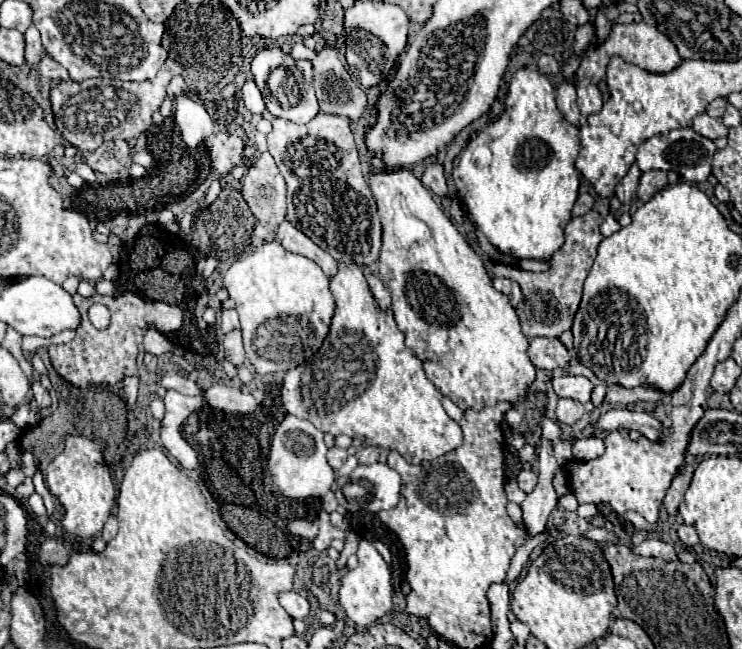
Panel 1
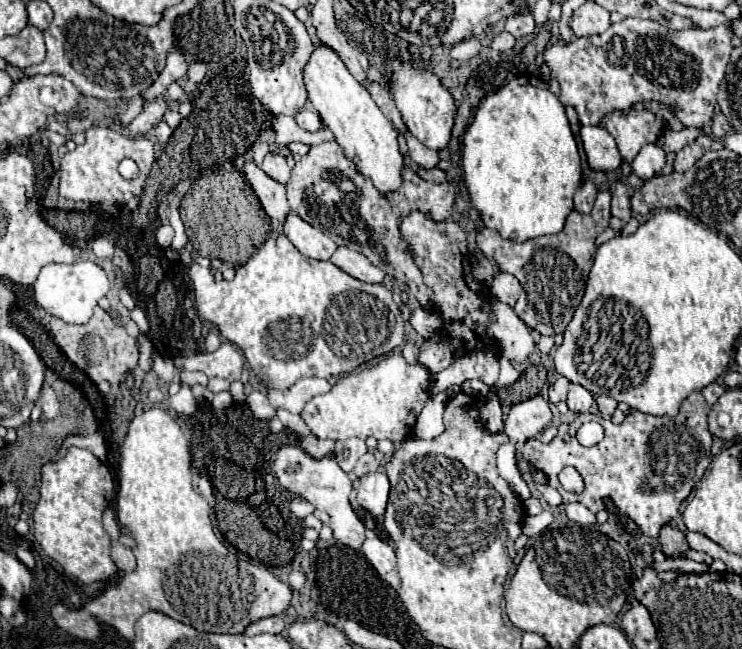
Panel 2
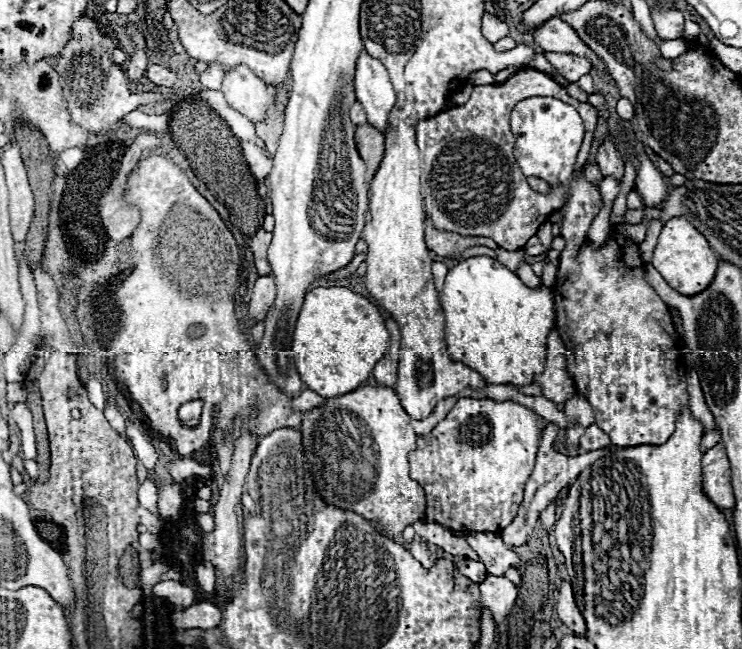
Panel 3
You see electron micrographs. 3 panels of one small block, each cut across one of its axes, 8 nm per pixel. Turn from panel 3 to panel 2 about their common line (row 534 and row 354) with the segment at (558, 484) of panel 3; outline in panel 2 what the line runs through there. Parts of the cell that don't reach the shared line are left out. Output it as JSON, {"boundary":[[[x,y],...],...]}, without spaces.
{"boundary":[[[488,304],[486,312],[492,312],[496,316],[496,322],[488,322],[486,334],[500,346],[500,354],[510,362],[528,360],[536,346],[530,328],[514,314],[508,304]]]}

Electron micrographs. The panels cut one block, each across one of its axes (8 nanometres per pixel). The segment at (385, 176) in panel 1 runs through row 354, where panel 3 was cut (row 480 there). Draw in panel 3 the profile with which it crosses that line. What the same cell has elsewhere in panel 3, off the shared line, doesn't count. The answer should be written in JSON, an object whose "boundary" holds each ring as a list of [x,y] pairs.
{"boundary":[[[462,398],[456,402],[456,406],[446,414],[446,418],[442,422],[436,424],[436,428],[428,434],[428,436],[418,436],[418,446],[416,450],[410,454],[410,476],[424,488],[426,492],[426,514],[424,518],[426,520],[434,520],[438,522],[440,526],[444,528],[450,528],[450,530],[458,530],[458,532],[502,532],[514,518],[516,518],[516,512],[522,504],[522,494],[524,494],[524,486],[532,474],[532,468],[534,468],[534,462],[536,462],[536,452],[538,452],[538,446],[540,446],[540,436],[542,436],[542,430],[538,426],[538,420],[540,416],[514,402],[514,400],[504,400],[504,402],[496,402],[496,400],[472,400],[472,398]]]}

